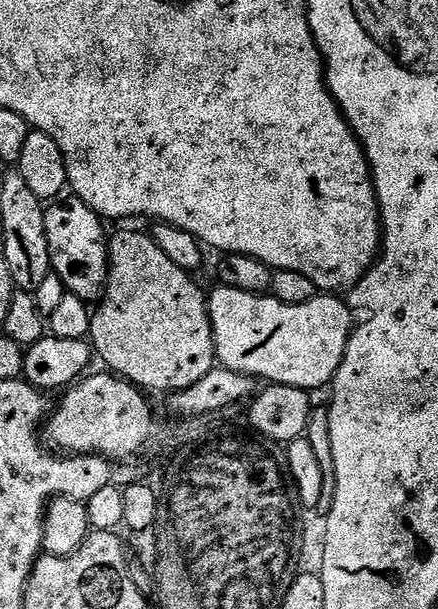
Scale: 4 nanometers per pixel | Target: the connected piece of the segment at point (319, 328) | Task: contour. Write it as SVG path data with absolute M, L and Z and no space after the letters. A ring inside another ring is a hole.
M216 285L215 291L210 291L209 305L211 308L211 327L213 328L213 336L215 337L215 357L218 365L224 370L236 370L242 374L249 374L256 380L268 378L268 383L277 386L292 386L293 388L301 388L308 392L316 392L322 388L330 387L335 381L335 373L340 364L343 363L343 357L347 351L347 345L351 339L353 329L353 311L346 301L343 302L339 296L316 296L313 300L309 300L309 304L285 304L281 300L270 297L267 294L250 294L249 292L241 292L237 288L229 288L228 286Z

